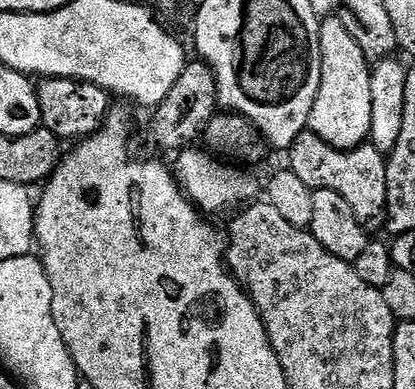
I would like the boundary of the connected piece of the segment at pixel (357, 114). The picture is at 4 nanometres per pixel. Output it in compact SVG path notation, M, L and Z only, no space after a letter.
M326 16L321 19L320 52L322 67L320 68L320 88L316 92L316 100L312 104L309 130L320 140L332 144L337 150L354 150L369 139L372 128L372 63L364 56L360 44L352 38L352 32L342 23L341 17Z

